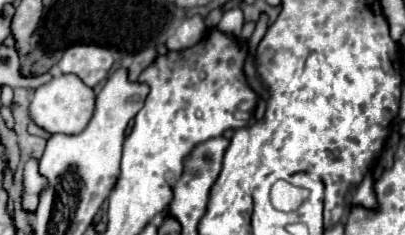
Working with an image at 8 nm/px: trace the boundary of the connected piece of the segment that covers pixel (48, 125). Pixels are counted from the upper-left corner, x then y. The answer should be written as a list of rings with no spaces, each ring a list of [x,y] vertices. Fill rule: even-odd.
[[[61,74],[39,86],[29,104],[29,118],[49,134],[79,134],[91,120],[95,108],[95,94],[89,86],[83,86],[75,74]]]

